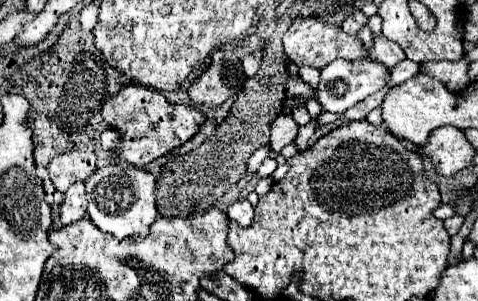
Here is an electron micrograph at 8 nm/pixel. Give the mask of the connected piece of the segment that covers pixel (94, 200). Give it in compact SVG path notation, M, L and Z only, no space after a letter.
M106 165L100 167L90 181L86 181L86 199L88 215L92 223L102 231L110 233L116 239L126 239L134 235L148 235L150 225L158 219L156 197L154 197L156 177L134 165Z

